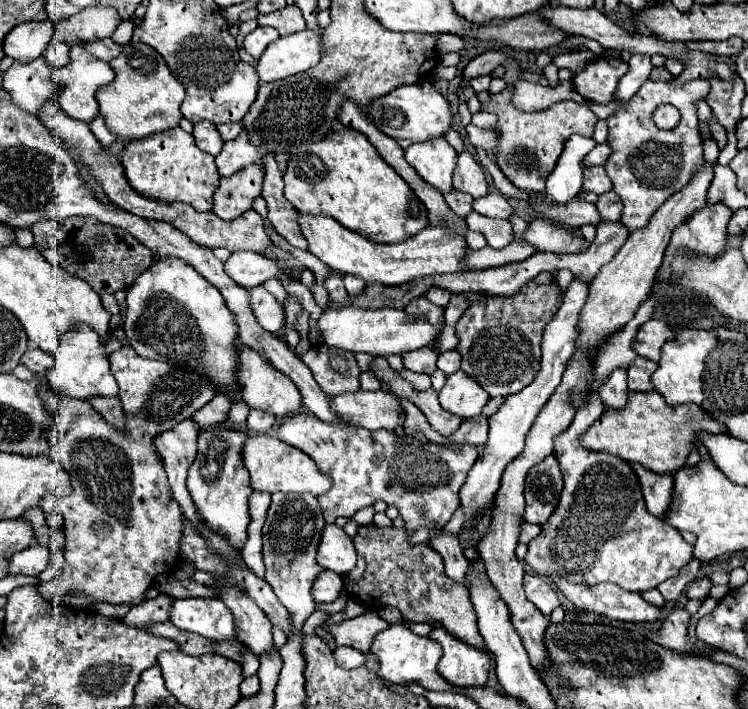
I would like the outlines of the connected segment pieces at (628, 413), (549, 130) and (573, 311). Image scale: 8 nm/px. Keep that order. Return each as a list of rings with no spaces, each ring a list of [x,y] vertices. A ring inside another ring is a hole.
[[[629,393],[623,411],[605,409],[603,415],[589,427],[581,443],[593,451],[605,451],[621,457],[627,463],[641,463],[653,473],[675,473],[687,463],[691,451],[699,447],[699,431],[703,433],[727,433],[719,421],[705,415],[697,405],[677,405],[671,407],[657,393]]]
[[[511,87],[503,89],[497,95],[491,95],[489,101],[481,105],[481,111],[497,115],[497,125],[493,129],[497,133],[497,155],[495,155],[497,167],[511,183],[529,193],[532,193],[532,183],[542,181],[545,173],[541,171],[541,166],[529,167],[529,163],[557,163],[569,135],[581,133],[585,137],[591,137],[597,123],[597,117],[589,111],[589,107],[575,101],[555,103],[545,111],[523,113],[515,109],[511,103]]]
[[[575,277],[563,293],[563,305],[555,313],[553,321],[547,323],[547,327],[545,327],[543,343],[541,343],[543,359],[541,359],[539,375],[531,381],[531,385],[527,385],[523,391],[519,391],[519,395],[507,397],[505,403],[499,407],[499,411],[489,417],[489,439],[485,443],[483,453],[477,457],[473,469],[469,471],[465,485],[461,487],[461,505],[463,505],[465,517],[467,517],[467,521],[465,521],[467,529],[471,529],[473,519],[477,517],[475,513],[479,513],[479,509],[487,507],[493,501],[493,495],[499,489],[501,475],[503,475],[505,467],[523,451],[525,435],[529,433],[535,417],[539,415],[543,405],[549,401],[555,387],[561,383],[567,361],[571,359],[571,355],[575,351],[575,339],[579,335],[579,311],[587,299],[587,293],[589,293],[589,283]]]

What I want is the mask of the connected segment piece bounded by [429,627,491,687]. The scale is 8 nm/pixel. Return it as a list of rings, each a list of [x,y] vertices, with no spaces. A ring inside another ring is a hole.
[[[441,627],[433,629],[429,639],[443,647],[443,657],[437,665],[437,671],[447,683],[455,687],[483,687],[487,683],[491,659],[485,651],[459,641],[447,631],[441,631]]]

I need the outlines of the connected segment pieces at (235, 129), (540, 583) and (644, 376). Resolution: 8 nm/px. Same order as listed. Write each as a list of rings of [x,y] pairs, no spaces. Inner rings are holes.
[[[223,123],[223,125],[217,125],[217,131],[225,141],[231,141],[241,133],[241,123]]]
[[[531,573],[525,575],[525,593],[527,593],[527,599],[543,615],[551,615],[551,611],[561,605],[557,591],[541,575],[531,575]]]
[[[637,357],[631,363],[631,369],[627,371],[629,375],[629,391],[651,391],[653,383],[651,383],[651,375],[655,373],[657,363],[649,361],[645,357]]]

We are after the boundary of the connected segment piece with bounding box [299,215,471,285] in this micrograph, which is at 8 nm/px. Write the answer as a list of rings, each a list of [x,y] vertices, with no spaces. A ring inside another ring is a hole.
[[[299,215],[299,225],[309,241],[309,251],[327,263],[331,269],[341,273],[351,273],[361,277],[367,283],[385,283],[385,285],[403,285],[413,279],[443,275],[443,273],[465,273],[471,271],[465,263],[465,255],[469,251],[467,241],[455,231],[447,231],[445,227],[425,227],[411,239],[403,243],[373,243],[367,237],[361,237],[355,231],[345,229],[335,219],[325,215]]]

